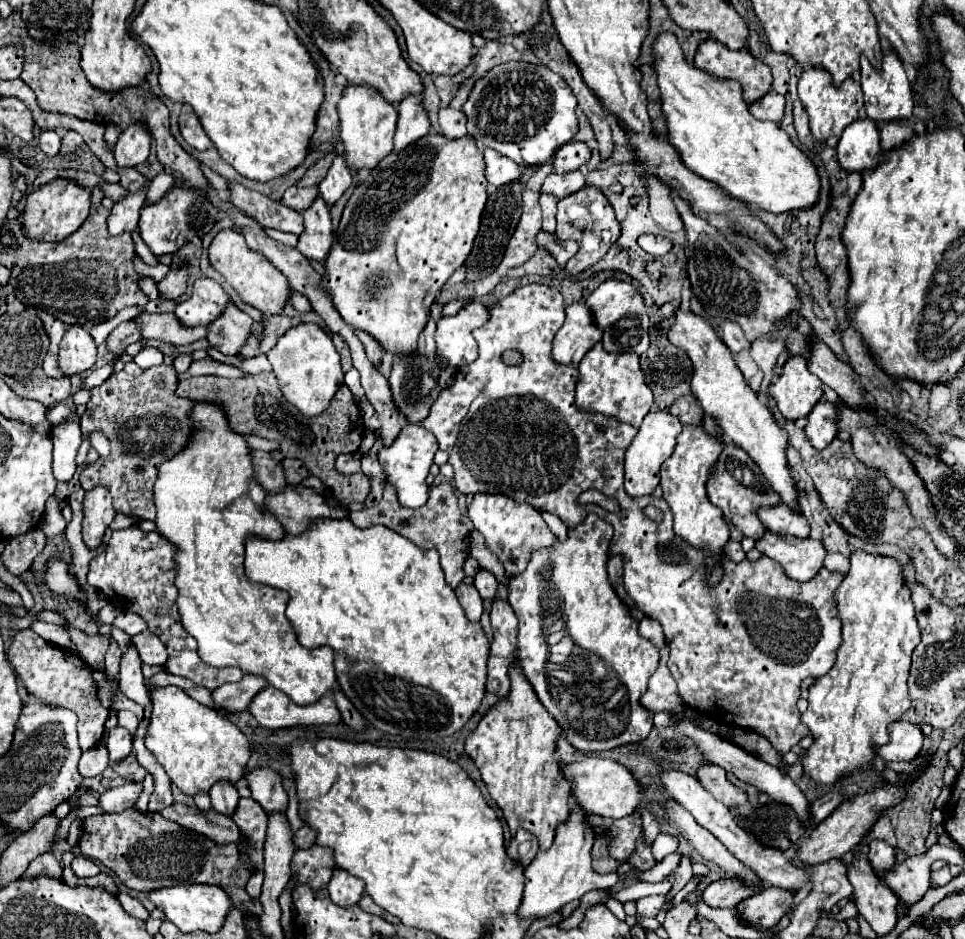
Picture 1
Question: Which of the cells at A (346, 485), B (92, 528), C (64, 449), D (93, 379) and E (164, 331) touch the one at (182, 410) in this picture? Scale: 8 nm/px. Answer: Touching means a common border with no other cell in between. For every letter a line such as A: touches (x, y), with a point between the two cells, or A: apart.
A: touches (185, 397)
B: touches (108, 491)
C: touches (80, 444)
D: touches (102, 382)
E: apart

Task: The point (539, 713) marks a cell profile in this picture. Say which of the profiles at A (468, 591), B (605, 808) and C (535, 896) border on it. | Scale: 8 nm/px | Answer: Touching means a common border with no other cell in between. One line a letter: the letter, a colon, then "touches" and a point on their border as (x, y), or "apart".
A: apart
B: touches (568, 783)
C: touches (556, 828)

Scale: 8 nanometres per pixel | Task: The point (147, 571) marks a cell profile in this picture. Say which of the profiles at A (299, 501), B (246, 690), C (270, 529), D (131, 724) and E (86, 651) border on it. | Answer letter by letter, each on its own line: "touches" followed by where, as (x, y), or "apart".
A: apart
B: touches (228, 682)
C: touches (180, 616)
D: apart
E: apart

